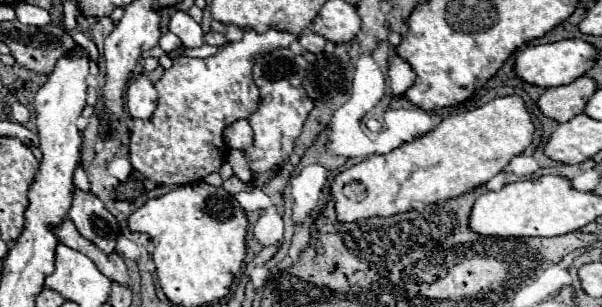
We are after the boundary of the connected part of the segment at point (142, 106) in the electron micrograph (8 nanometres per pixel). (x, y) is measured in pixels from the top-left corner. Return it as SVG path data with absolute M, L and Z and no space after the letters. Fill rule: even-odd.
M144 74L138 76L126 90L126 108L132 118L150 120L156 110L156 102L158 102L156 88Z

